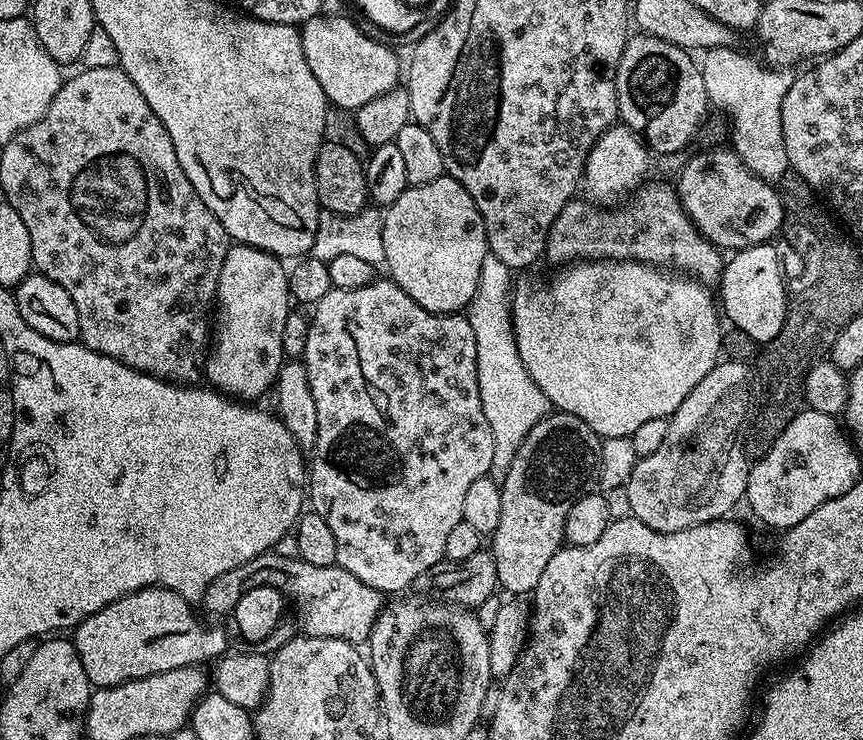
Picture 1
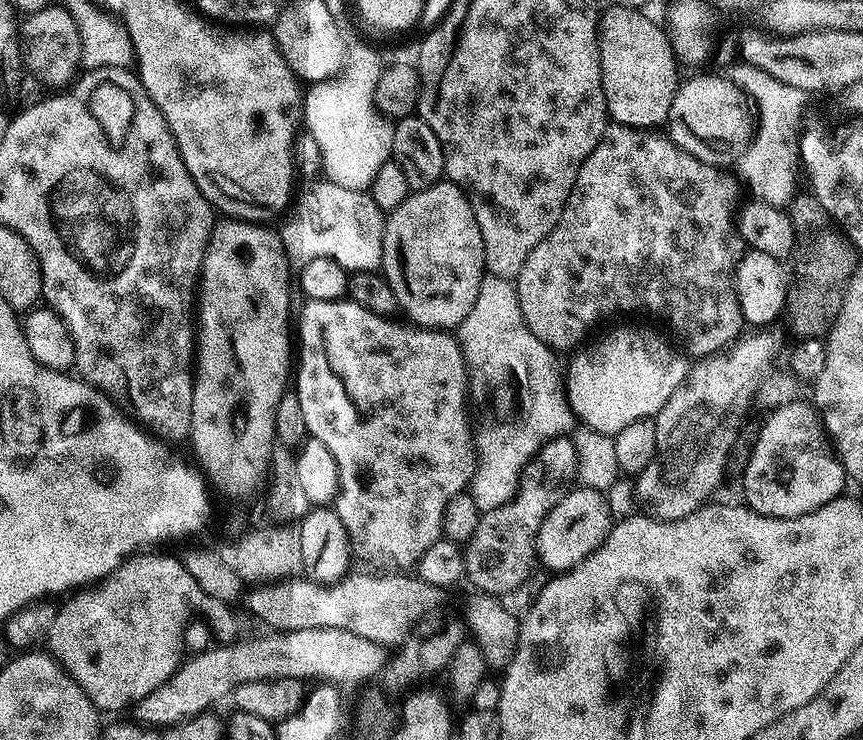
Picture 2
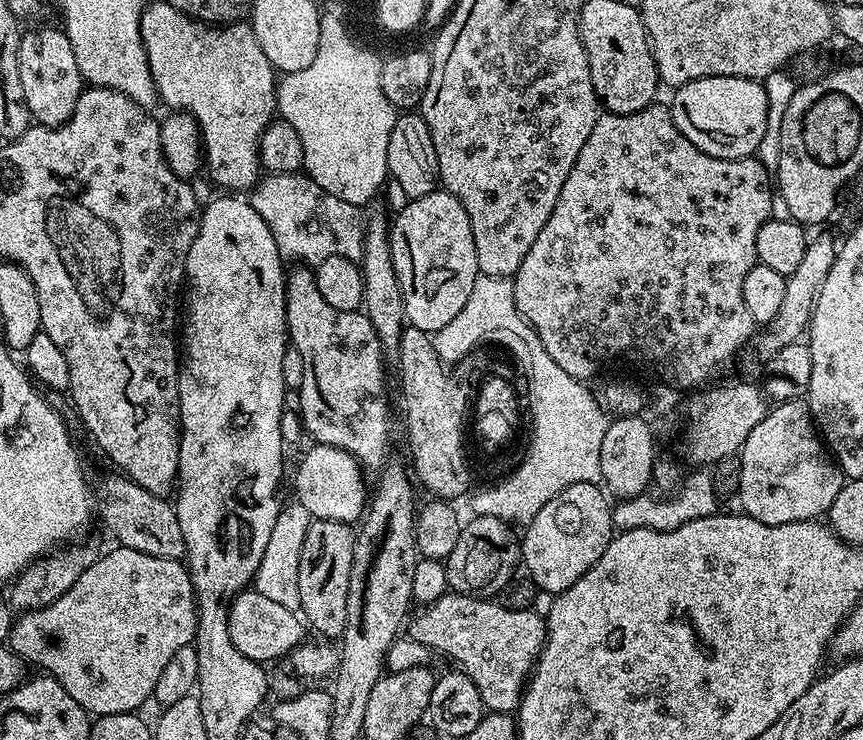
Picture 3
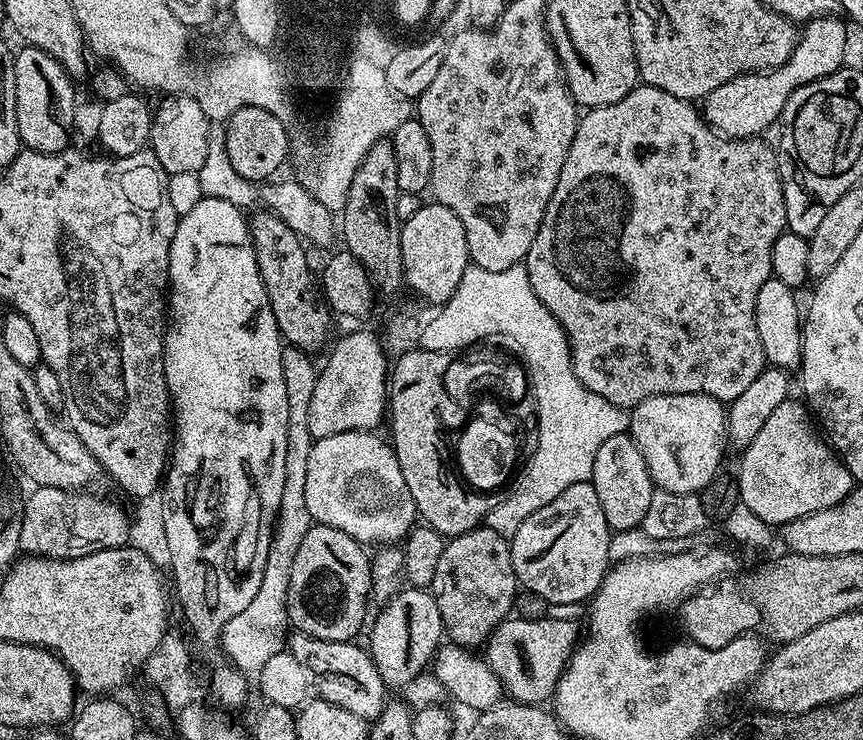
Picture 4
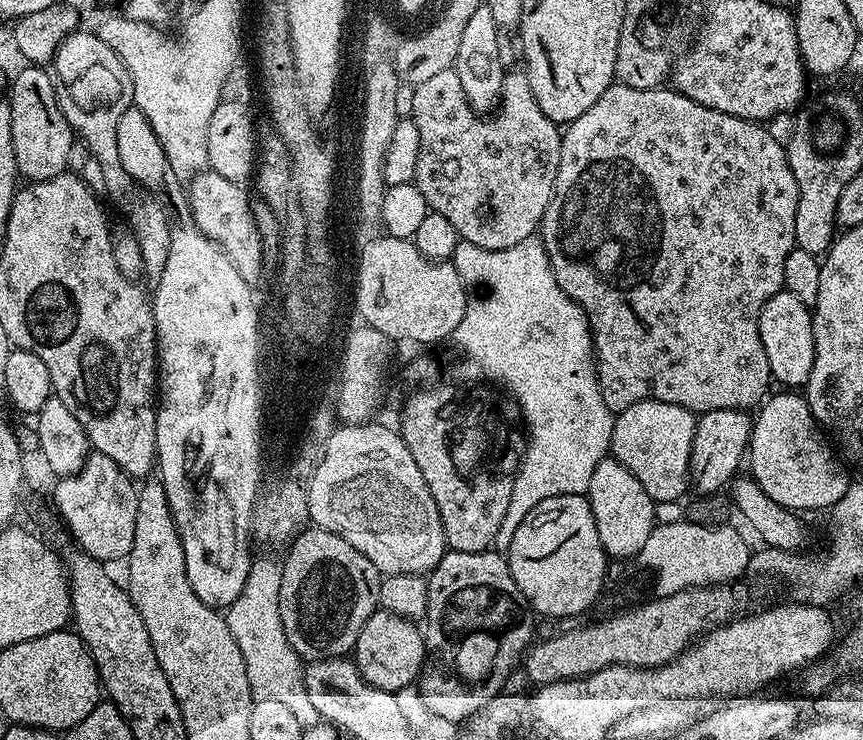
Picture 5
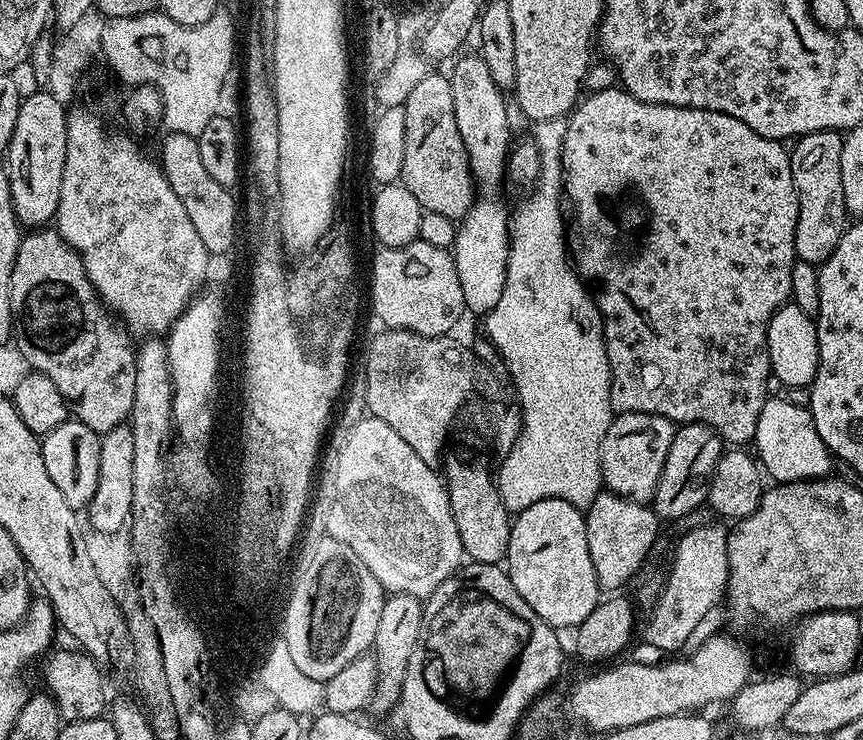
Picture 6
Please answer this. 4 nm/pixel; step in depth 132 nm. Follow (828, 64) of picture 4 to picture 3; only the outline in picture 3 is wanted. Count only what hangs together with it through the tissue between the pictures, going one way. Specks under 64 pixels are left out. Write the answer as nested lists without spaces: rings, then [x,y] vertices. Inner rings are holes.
[[[707,76],[679,85],[670,102],[672,117],[679,132],[711,157],[742,158],[753,156],[768,126],[767,92],[761,81],[741,76]]]

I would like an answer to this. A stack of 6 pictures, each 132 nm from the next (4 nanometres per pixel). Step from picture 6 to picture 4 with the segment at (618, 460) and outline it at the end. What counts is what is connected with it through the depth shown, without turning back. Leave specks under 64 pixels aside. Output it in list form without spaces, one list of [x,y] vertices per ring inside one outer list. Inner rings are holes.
[[[706,394],[651,396],[631,409],[628,432],[642,450],[657,489],[672,494],[700,494],[718,475],[718,466],[724,460],[726,408]]]

